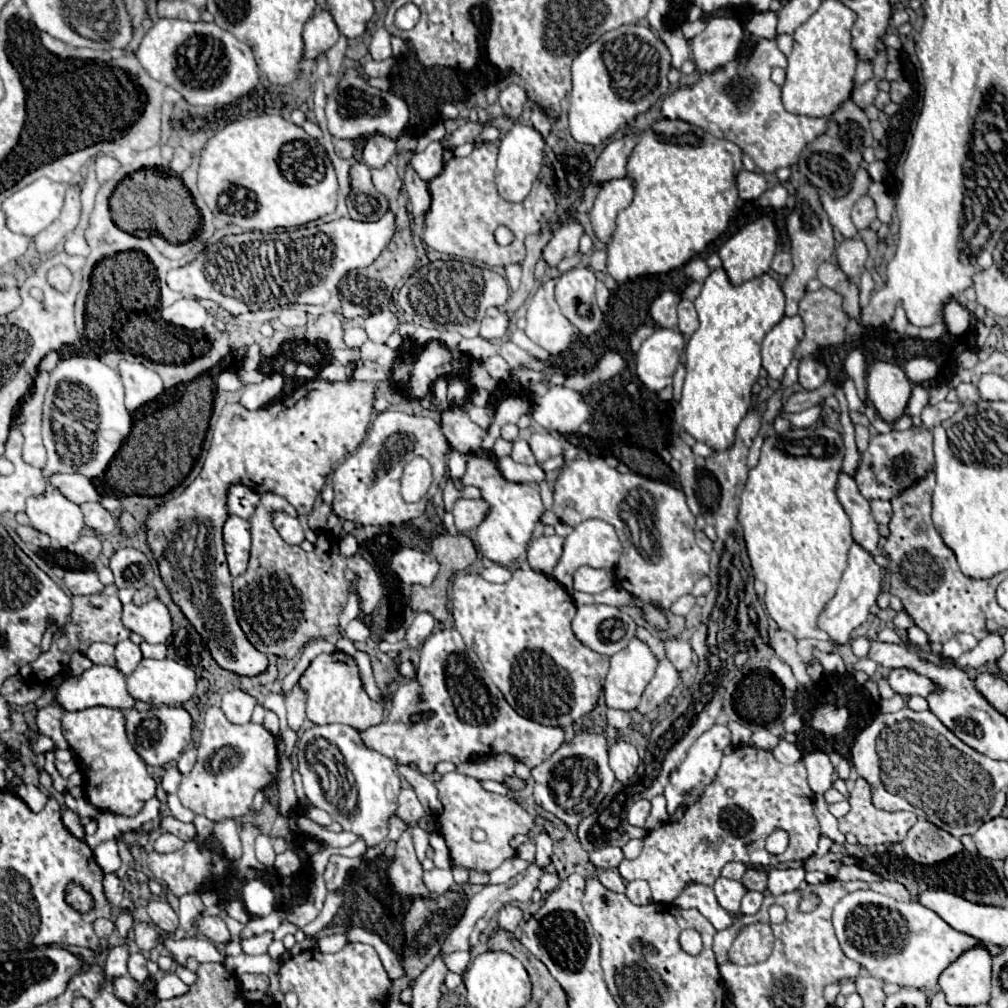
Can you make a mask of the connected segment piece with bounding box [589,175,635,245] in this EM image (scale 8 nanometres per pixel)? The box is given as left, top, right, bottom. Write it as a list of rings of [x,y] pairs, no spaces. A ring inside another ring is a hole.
[[[629,175],[603,183],[603,187],[595,199],[595,205],[589,213],[595,237],[601,243],[607,245],[613,239],[613,233],[617,227],[617,223],[615,223],[617,213],[631,205],[633,191],[635,191],[635,183]]]

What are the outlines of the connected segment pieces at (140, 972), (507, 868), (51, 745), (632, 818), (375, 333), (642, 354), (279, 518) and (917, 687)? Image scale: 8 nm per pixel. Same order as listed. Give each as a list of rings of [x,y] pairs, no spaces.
[[[131,953],[127,967],[129,967],[129,975],[131,975],[135,981],[139,981],[139,983],[143,983],[143,981],[149,977],[147,957],[145,957],[143,953]]]
[[[513,857],[511,861],[505,861],[499,869],[495,869],[495,871],[491,871],[491,873],[489,873],[489,877],[491,877],[491,881],[489,881],[489,883],[493,883],[493,885],[503,885],[503,883],[511,881],[511,877],[515,877],[515,875],[523,873],[529,865],[531,865],[529,861],[519,859],[519,857]]]
[[[39,735],[39,737],[33,741],[31,747],[33,747],[35,753],[47,753],[47,751],[55,751],[55,749],[57,749],[55,741],[53,741],[51,737],[47,737],[47,735]]]
[[[647,799],[637,801],[637,803],[629,809],[629,813],[627,813],[627,821],[629,821],[631,825],[635,825],[635,827],[643,827],[643,825],[645,825],[645,819],[647,819],[647,815],[649,815],[649,809],[651,809],[651,805],[649,805]]]
[[[379,311],[365,321],[365,331],[373,343],[387,343],[389,335],[399,327],[397,317],[391,311]]]
[[[657,329],[643,341],[635,357],[635,375],[639,385],[649,391],[661,391],[671,385],[673,373],[681,361],[685,337],[675,329]]]
[[[273,511],[273,527],[289,545],[299,545],[305,539],[299,521],[283,511]]]
[[[891,669],[885,679],[891,685],[891,689],[903,697],[911,697],[911,695],[925,697],[933,689],[927,677],[919,677],[917,673],[911,673],[909,669]]]

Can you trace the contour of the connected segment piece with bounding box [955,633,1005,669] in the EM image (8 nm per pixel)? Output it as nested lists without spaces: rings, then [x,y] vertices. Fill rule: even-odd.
[[[989,633],[985,639],[979,641],[979,645],[975,649],[971,649],[969,653],[961,655],[955,665],[959,667],[983,667],[985,663],[991,663],[991,661],[997,661],[1001,655],[1003,655],[1005,647],[1003,647],[1003,639],[999,633]]]

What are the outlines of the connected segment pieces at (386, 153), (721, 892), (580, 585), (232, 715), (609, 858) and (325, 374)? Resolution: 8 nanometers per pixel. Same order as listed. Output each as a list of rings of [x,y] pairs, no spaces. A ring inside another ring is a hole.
[[[371,135],[363,149],[363,161],[369,167],[385,167],[397,153],[397,143],[385,135]]]
[[[719,877],[719,879],[715,881],[713,889],[715,889],[715,897],[717,897],[719,905],[721,905],[725,911],[737,915],[737,913],[739,913],[741,899],[743,899],[743,895],[747,893],[745,885],[743,885],[741,881],[733,881],[733,879]]]
[[[583,567],[575,573],[575,591],[583,591],[583,593],[601,593],[609,587],[615,585],[615,575],[609,569],[591,569],[591,567]]]
[[[233,689],[223,695],[223,713],[231,723],[247,723],[251,721],[253,709],[257,707],[257,699],[241,689]]]
[[[607,845],[607,847],[601,847],[601,849],[593,851],[589,859],[591,859],[591,863],[593,863],[595,867],[599,867],[599,869],[611,869],[611,867],[617,867],[617,865],[625,859],[625,855],[623,855],[621,847],[611,847],[611,845]]]
[[[329,363],[329,365],[321,367],[321,371],[317,373],[317,379],[327,379],[327,381],[343,381],[343,379],[345,379],[345,369],[343,369],[343,365]]]

